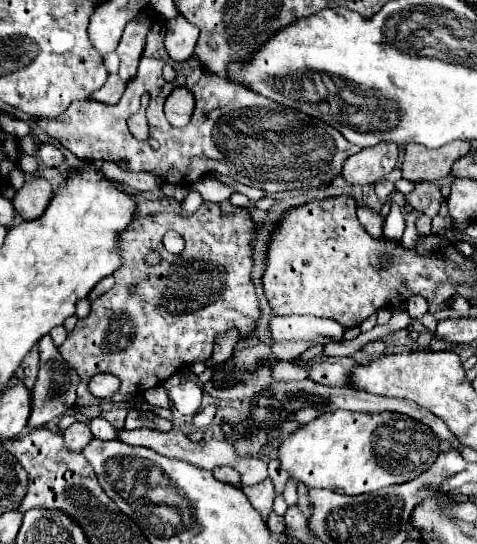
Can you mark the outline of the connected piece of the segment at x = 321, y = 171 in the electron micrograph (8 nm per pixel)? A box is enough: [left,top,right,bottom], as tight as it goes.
[38,21,360,193]

